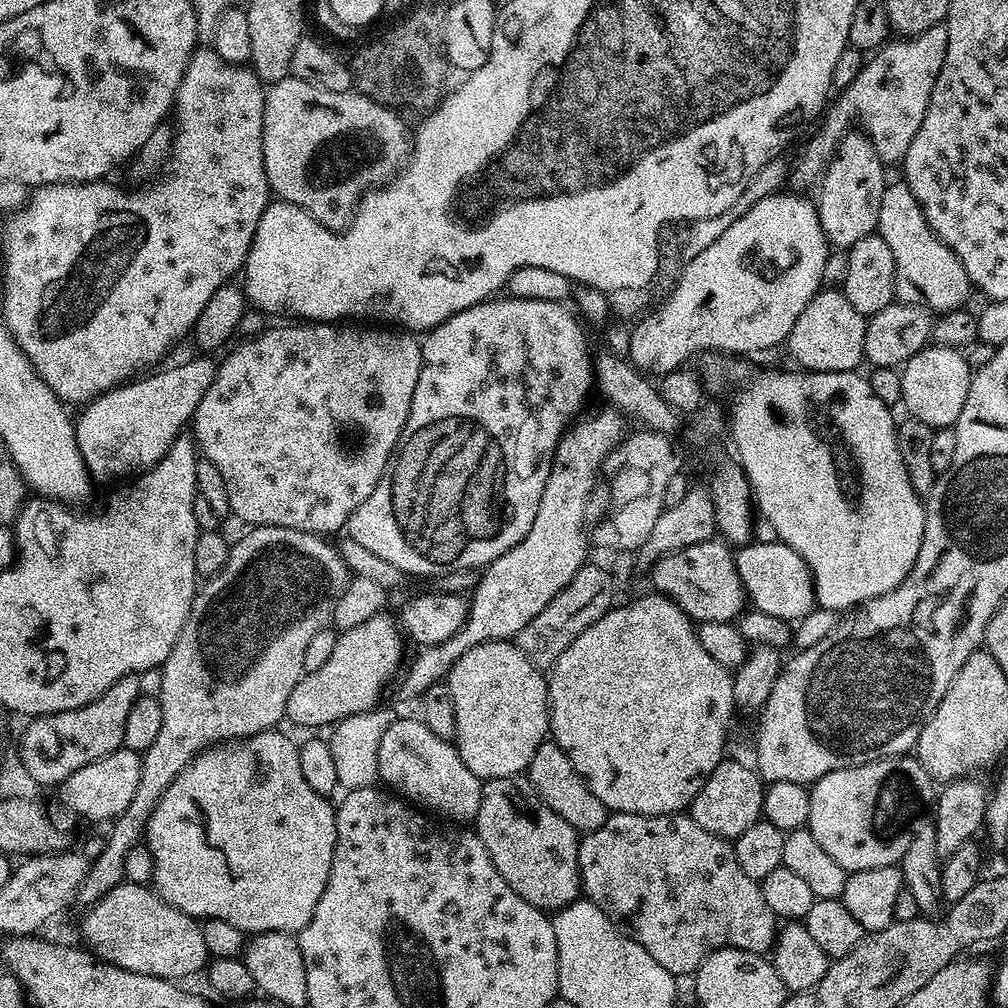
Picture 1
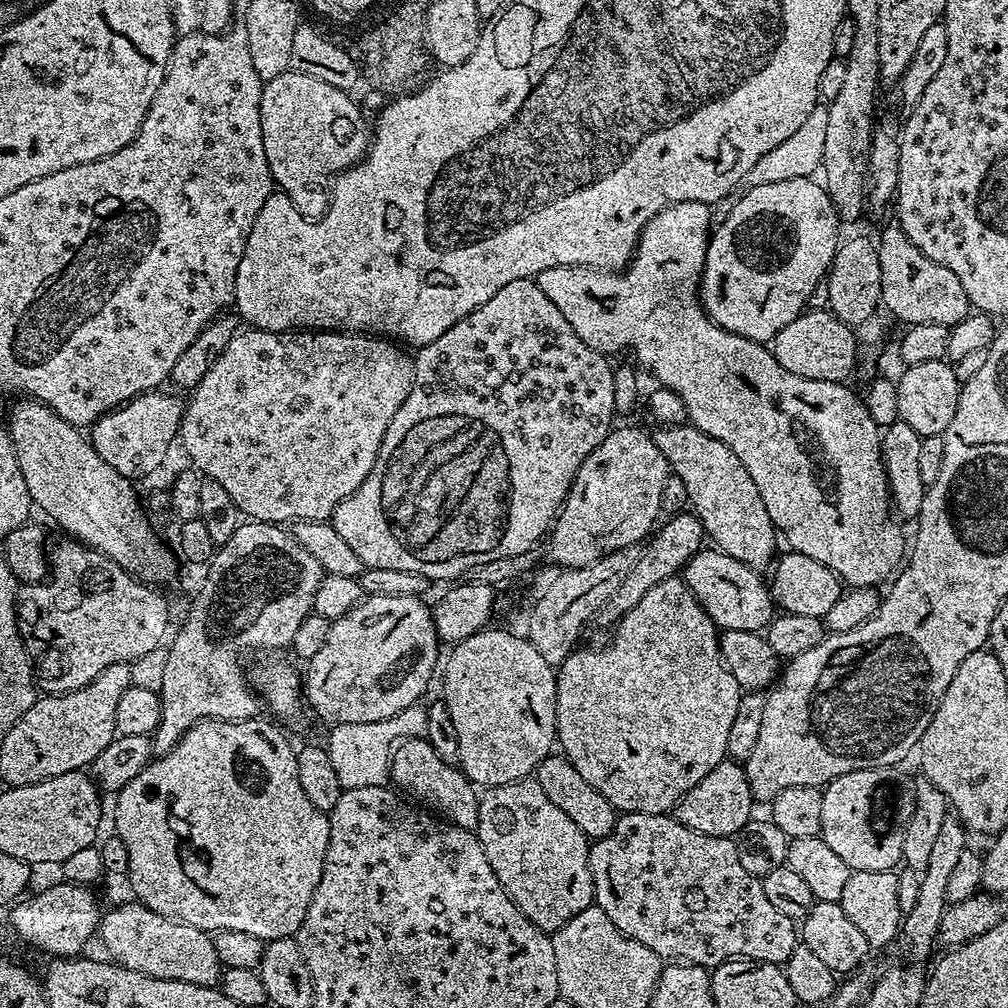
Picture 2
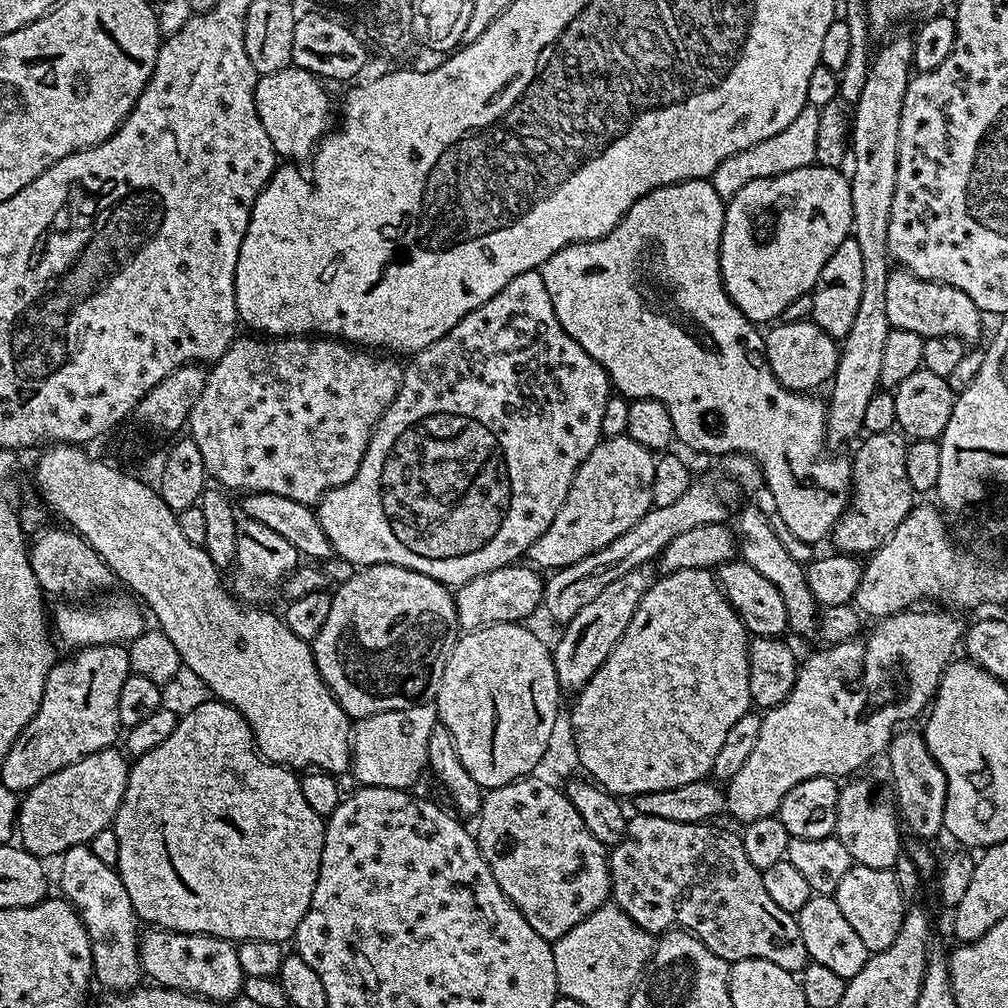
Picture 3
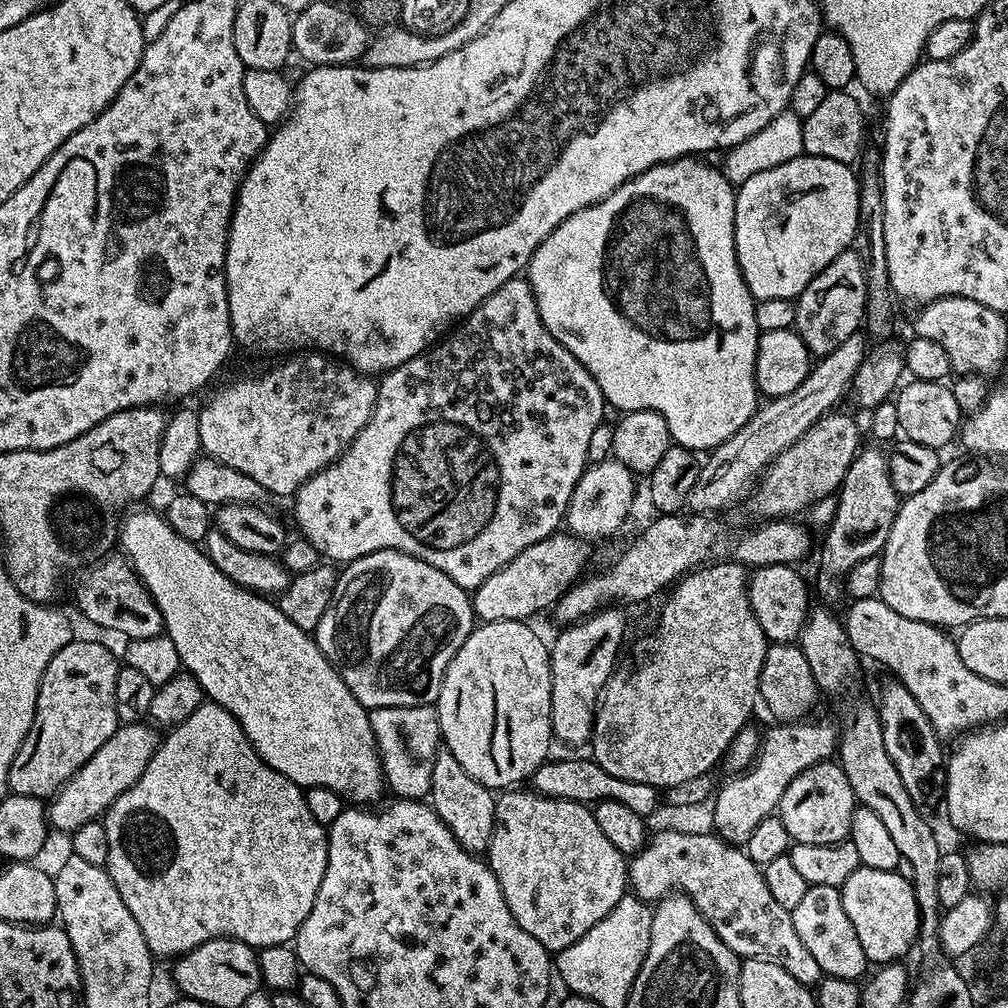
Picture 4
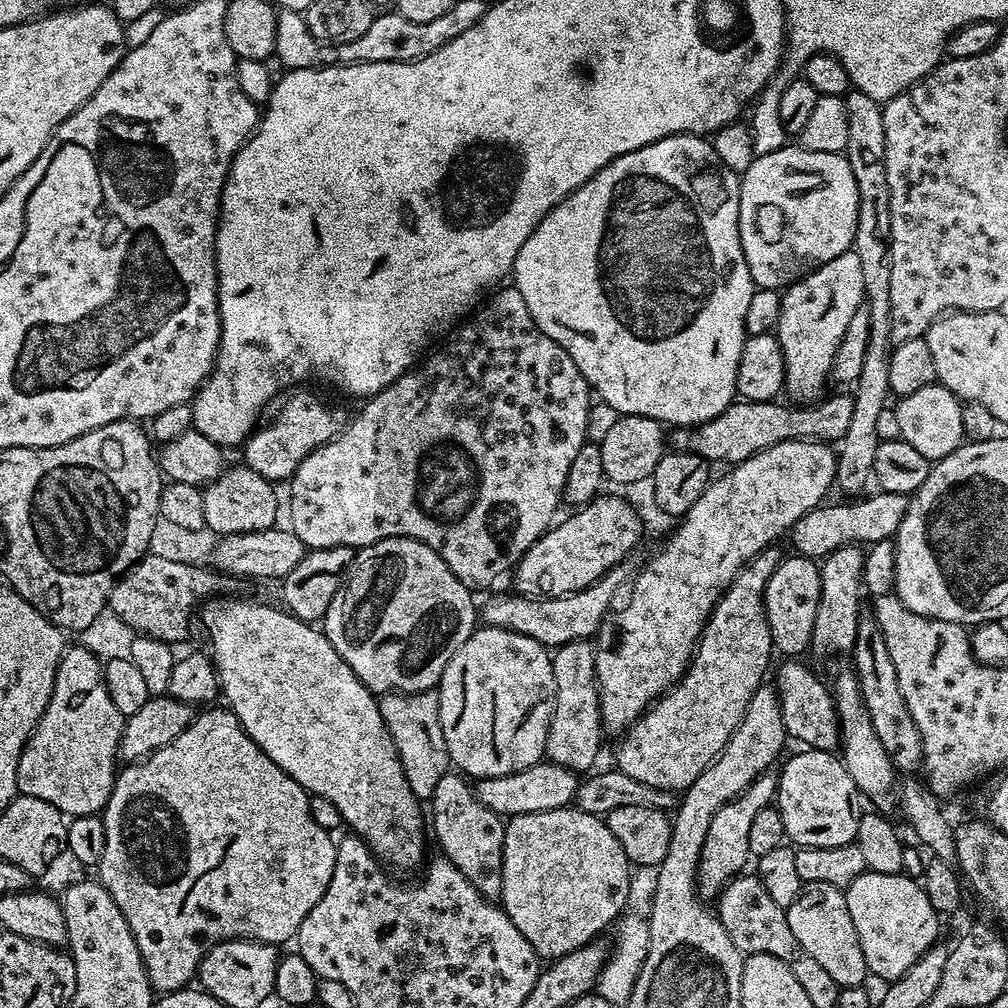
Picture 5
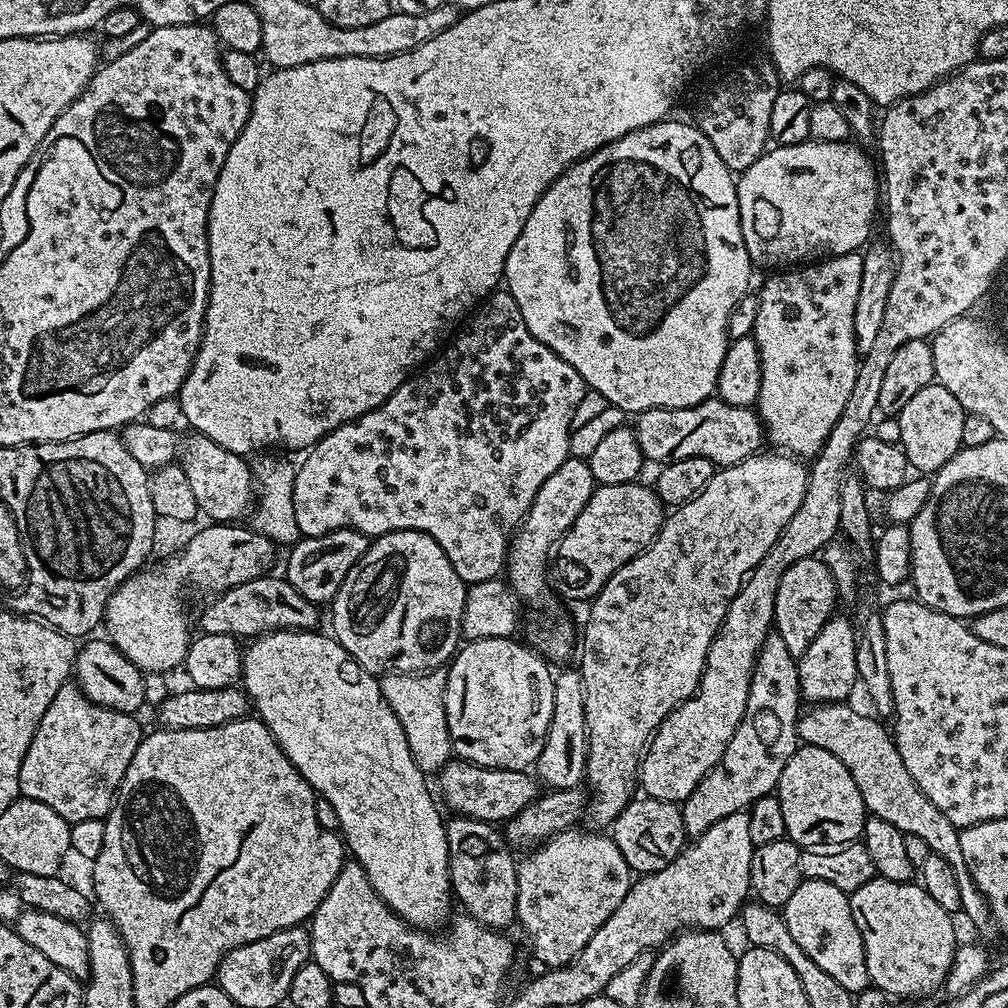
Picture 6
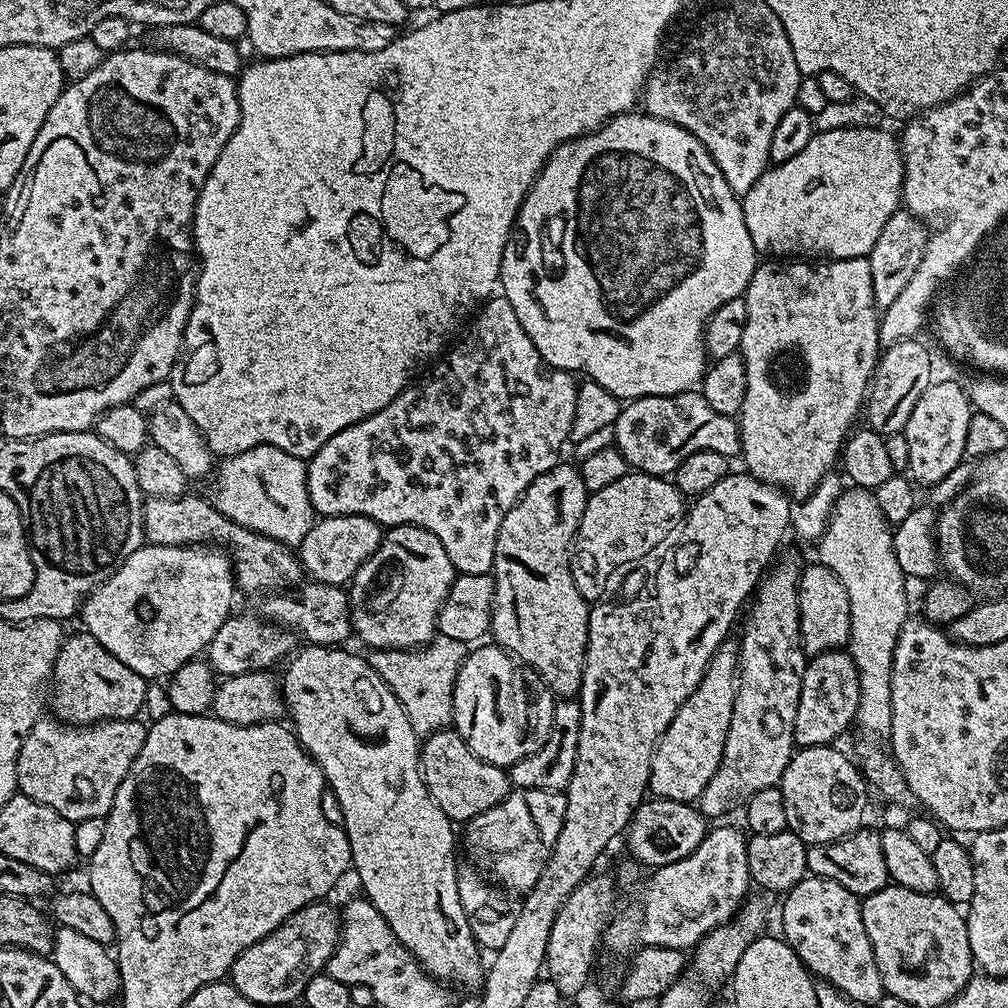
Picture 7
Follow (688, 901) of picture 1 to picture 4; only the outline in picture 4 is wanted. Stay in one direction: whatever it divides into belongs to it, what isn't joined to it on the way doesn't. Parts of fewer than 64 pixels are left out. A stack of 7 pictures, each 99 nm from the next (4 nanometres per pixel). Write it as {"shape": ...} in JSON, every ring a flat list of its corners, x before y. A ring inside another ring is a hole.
{"shape":[[668,828,665,832,653,831,644,847,631,857,628,864,631,891,639,900,659,902,673,890,679,890,692,899,702,918,710,922,714,934,718,934,718,938,730,946,734,955,744,960,769,960,782,966,786,974,798,978,798,982,809,986,819,985,822,973,818,961,812,957,810,950,806,950,802,938,798,938,791,911,770,895,761,865,754,863,743,847,727,844,720,836,708,832,679,832,676,828]]}

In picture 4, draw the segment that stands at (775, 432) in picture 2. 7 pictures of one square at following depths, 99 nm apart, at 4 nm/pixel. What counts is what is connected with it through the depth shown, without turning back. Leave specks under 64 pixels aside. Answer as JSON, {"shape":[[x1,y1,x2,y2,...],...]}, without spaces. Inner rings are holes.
{"shape":[[684,156,681,160,667,160,665,164,655,164,650,166,650,170,646,170,637,176,631,176,626,182,622,182,622,186,618,186,606,198,602,198,596,204,586,206,582,210,578,210,574,214,570,214,570,218,566,218,557,226,550,235,545,238,539,246,534,250,534,254,528,259,526,269,526,279,528,285,532,287,532,293,536,299,538,306,538,314,542,318,542,322,546,326,546,330,550,330,550,334,554,334,554,338,558,342,562,342,562,346,566,346,566,350,570,350,570,354,574,354,574,358,578,358,578,362,582,362,582,366,586,366,586,370,590,370,590,374,594,378,594,382,598,382,598,386,602,390,605,401,609,405,612,404,616,408,620,408,621,413,637,412,638,410,654,410,658,414,662,414,662,418,666,418,666,426,670,430,673,441,681,448,691,448,693,452,700,454,705,450,717,448,722,442,726,442,726,438,733,436,738,430,742,430,742,426,746,426,746,422,750,422,750,418,755,414,758,407,758,393,756,390,756,379,754,378,754,362,758,354,758,342,760,341,761,330,756,321,756,305,757,301,753,300,750,290,746,286,746,282,742,278,742,270,738,266,738,258,736,257,736,247,734,246,734,210,736,209,736,188,724,176,723,171,719,167,711,168,708,164,703,164,703,159]]}

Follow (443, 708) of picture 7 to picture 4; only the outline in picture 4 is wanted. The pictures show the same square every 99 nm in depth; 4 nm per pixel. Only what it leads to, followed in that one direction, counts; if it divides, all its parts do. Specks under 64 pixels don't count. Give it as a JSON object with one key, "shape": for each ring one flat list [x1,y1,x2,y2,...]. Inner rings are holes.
{"shape":[[386,706,368,713,384,771,384,783,393,797,401,800,424,800,430,790,430,770,436,752,442,747,440,723,435,707]]}

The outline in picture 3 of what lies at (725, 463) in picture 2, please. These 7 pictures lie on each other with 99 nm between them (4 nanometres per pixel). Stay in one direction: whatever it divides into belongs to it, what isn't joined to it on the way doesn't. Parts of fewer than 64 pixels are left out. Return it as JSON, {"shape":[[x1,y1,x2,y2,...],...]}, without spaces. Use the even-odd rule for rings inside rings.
{"shape":[[744,508,740,517,734,523,735,531,738,533,738,552,742,559,758,574,774,582,778,592,782,594,782,602,786,602,786,618,789,629,798,635,804,636,807,632,815,633,818,628,818,605,816,595,810,590,808,573,805,565,796,561,796,556,780,541,778,533,772,529,768,516,760,508]]}

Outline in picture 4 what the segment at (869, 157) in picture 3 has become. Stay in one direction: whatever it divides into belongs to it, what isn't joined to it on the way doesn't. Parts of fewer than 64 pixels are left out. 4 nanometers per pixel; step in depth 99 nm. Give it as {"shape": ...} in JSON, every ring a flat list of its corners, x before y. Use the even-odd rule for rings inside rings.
{"shape":[[841,410,827,412,798,442,794,442,786,450,782,450,772,459,771,464,764,469,758,483,755,485,752,496,752,508,760,515,760,518,792,518,803,510,807,504,812,504,815,500,820,500,823,496,831,497,839,489,840,484,846,478,846,470,854,462,856,453,861,451,860,428,856,425,856,420,852,416,847,416]]}

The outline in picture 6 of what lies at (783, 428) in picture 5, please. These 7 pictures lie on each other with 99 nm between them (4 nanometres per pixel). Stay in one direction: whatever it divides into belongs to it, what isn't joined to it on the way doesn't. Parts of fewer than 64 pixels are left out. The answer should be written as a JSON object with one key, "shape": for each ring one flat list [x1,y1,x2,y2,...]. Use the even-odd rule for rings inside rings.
{"shape":[[713,398,698,402,698,406,686,406,685,408,655,408,639,413,635,417,634,431,638,438,638,446,642,450,645,461,663,466,670,462,678,462,678,458,706,458,717,466,737,464,746,458,757,455,761,451,760,443,766,440,764,425,761,424,759,415,752,408,742,406,730,406,726,401]]}

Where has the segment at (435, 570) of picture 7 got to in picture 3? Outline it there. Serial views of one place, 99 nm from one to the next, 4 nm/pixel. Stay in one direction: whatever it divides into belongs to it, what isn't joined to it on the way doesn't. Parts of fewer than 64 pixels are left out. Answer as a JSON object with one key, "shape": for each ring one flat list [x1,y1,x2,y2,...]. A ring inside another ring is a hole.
{"shape":[[369,564,357,570,335,591,331,593,330,615,315,640,311,641,312,656,326,686,348,717,406,710,415,704,435,701,442,682,442,670,446,670,446,662,461,631,453,589,406,566]]}

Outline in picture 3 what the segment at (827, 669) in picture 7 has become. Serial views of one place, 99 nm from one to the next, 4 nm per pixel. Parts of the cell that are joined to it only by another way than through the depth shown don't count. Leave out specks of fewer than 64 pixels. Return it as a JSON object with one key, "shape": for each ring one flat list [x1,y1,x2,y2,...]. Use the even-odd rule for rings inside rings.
{"shape":[[870,432,859,441,860,449,851,459,852,490,848,507,836,520,830,541,837,553,851,554,857,558,871,554,892,538,892,532,902,526,906,514,917,503,917,493,912,491,910,477,906,474,906,450,909,441,903,432]]}

